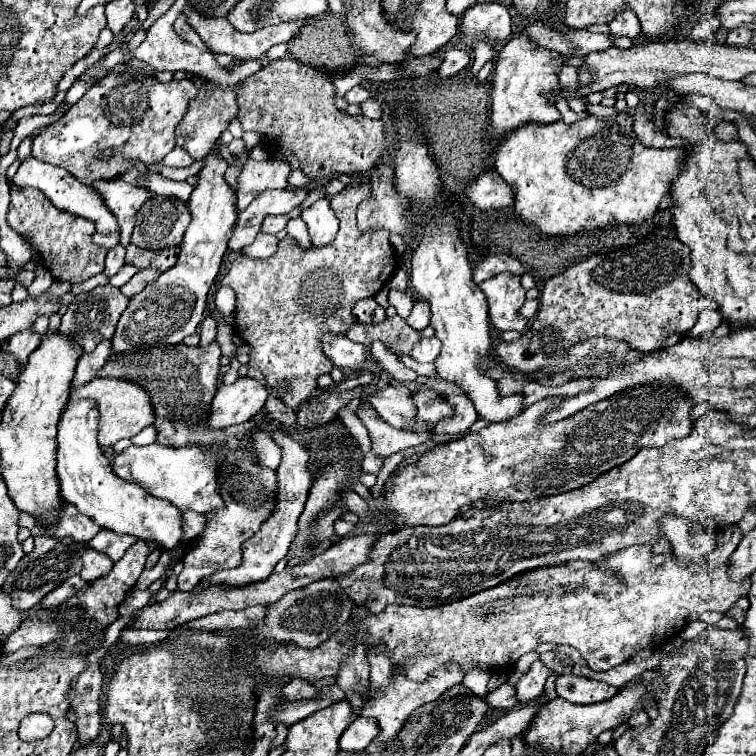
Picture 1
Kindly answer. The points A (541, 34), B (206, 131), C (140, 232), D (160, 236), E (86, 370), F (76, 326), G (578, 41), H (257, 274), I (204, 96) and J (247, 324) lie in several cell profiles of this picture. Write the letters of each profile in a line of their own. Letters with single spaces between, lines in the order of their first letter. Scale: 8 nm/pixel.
A G
B I
C D
E
F
H J

